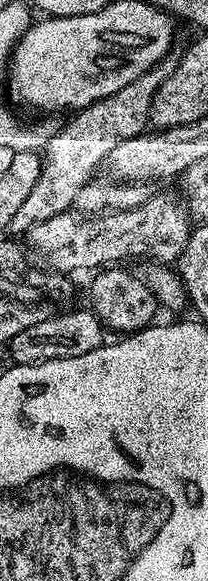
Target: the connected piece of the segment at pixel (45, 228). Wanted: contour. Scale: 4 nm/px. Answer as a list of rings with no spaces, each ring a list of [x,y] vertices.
[[[154,193],[151,194],[150,200],[148,200],[148,202],[146,202],[144,205],[140,205],[136,209],[132,209],[131,211],[107,211],[104,215],[92,215],[89,217],[83,217],[81,214],[75,213],[73,210],[65,211],[64,213],[60,213],[56,217],[48,217],[47,219],[43,219],[37,223],[32,224],[30,230],[25,232],[24,239],[25,242],[28,244],[28,247],[28,242],[30,242],[31,248],[29,247],[29,250],[31,252],[33,252],[32,250],[34,250],[35,253],[38,254],[39,257],[47,263],[47,265],[45,264],[45,266],[54,273],[63,273],[62,271],[90,270],[90,272],[93,272],[95,269],[105,269],[111,265],[118,265],[121,264],[123,261],[126,261],[122,259],[146,259],[142,261],[153,261],[163,265],[174,265],[177,264],[178,258],[181,257],[181,255],[184,253],[184,245],[188,245],[188,237],[190,236],[192,230],[192,220],[185,206],[183,206],[183,204],[180,202],[179,196],[177,194],[174,195],[158,195],[158,193]]]

